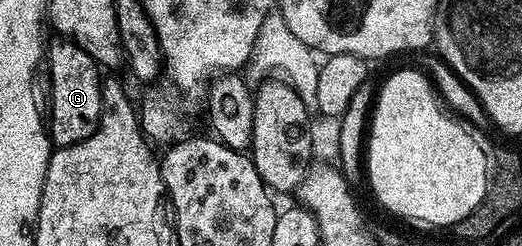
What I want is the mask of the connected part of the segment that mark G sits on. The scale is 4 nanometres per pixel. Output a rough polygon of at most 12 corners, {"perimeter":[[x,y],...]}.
{"perimeter":[[69,37],[47,44],[48,132],[75,145],[102,118],[100,66]]}

